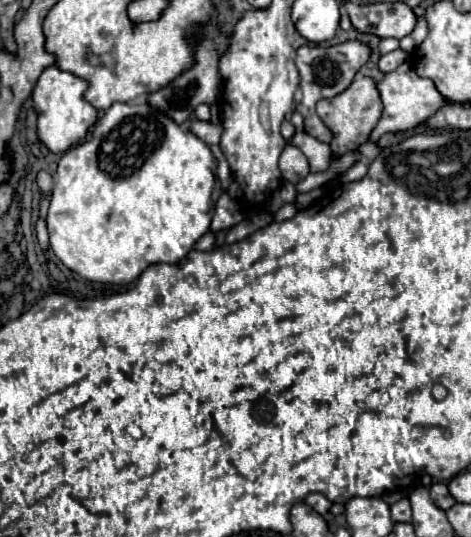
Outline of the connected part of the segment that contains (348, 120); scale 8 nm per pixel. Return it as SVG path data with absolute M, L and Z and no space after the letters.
M361 77L355 79L343 93L331 97L331 99L323 99L317 105L317 113L321 117L321 121L331 129L333 139L331 139L331 151L337 155L349 153L353 149L357 149L361 143L369 141L371 131L375 129L379 117L383 111L383 103L379 97L379 89L377 89L377 81L371 77Z

